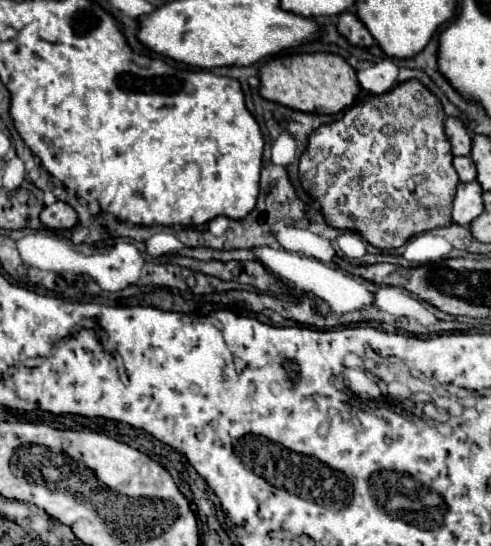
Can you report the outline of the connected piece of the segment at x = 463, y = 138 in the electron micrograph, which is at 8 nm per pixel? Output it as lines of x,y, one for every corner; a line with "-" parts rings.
447,117
445,119
445,135
449,137
453,155
469,155
469,151
471,151
471,133
467,131
467,127
463,125
461,119

